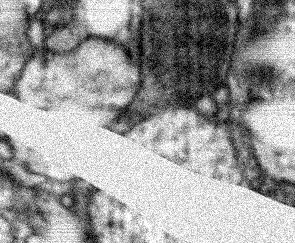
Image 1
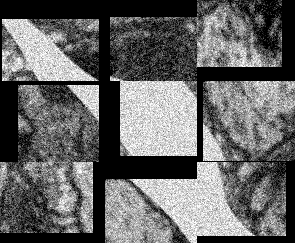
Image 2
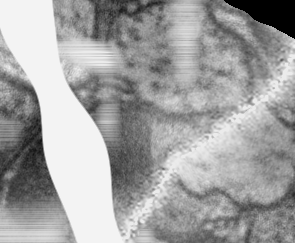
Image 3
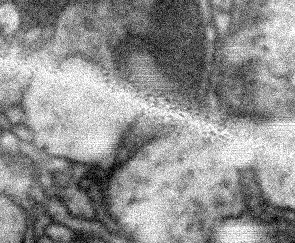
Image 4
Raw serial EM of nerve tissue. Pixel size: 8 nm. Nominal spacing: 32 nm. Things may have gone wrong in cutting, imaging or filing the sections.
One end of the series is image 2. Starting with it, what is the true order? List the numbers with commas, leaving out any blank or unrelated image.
2, 3, 4, 1

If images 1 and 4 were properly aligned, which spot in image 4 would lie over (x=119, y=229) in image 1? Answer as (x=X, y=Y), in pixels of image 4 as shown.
(x=142, y=204)

